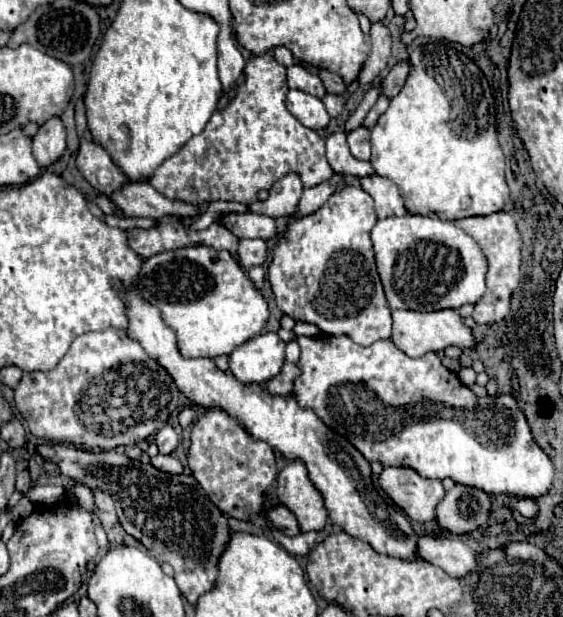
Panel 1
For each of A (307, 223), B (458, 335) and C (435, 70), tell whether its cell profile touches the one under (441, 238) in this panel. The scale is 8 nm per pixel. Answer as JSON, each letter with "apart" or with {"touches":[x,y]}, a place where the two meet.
{"A":{"touches":[376,266]},"B":{"touches":[423,311]},"C":{"touches":[432,214]}}

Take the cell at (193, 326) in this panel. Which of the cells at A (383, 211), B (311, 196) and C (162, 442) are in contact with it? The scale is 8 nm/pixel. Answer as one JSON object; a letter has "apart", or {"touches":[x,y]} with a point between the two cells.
{"A":"apart","B":"apart","C":"apart"}

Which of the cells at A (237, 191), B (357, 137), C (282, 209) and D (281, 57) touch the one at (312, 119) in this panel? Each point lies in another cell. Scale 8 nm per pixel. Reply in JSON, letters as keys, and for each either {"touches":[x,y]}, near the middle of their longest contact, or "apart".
{"A":{"touches":[296,117]},"B":"apart","C":"apart","D":"apart"}

